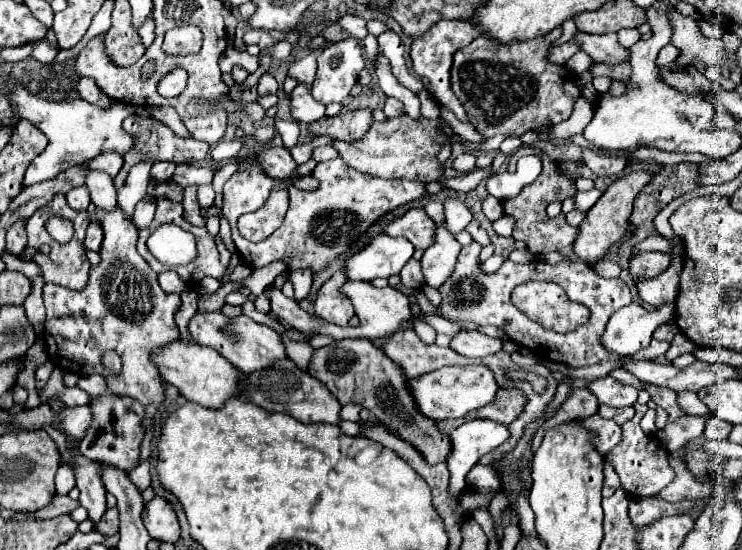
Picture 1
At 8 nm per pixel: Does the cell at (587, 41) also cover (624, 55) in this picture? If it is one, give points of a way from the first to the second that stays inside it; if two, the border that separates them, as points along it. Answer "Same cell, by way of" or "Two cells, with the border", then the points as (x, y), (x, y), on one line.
Same cell, by way of (606, 45)

